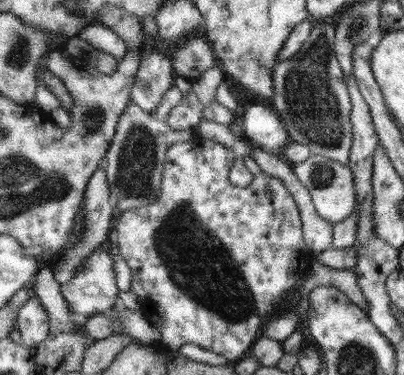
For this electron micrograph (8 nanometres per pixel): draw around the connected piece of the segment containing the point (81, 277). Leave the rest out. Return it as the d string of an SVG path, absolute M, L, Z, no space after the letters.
M106 247L96 249L94 253L83 259L80 269L73 274L73 278L60 285L61 295L69 311L79 319L86 319L95 314L110 313L113 305L120 303L112 256L108 252L109 249Z

